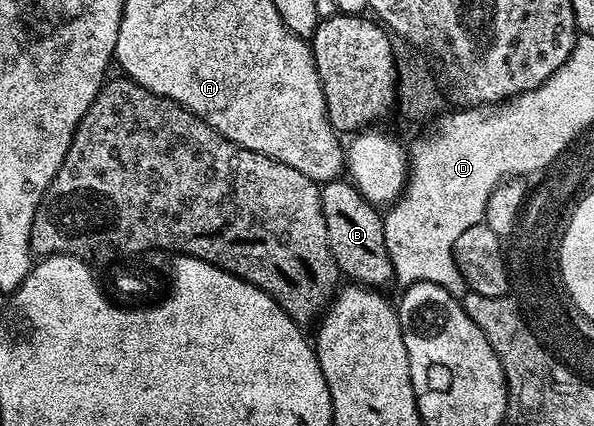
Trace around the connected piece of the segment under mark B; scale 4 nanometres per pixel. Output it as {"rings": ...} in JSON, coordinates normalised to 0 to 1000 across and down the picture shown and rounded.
{"rings":[[[571,413],[559,427],[540,430],[539,479],[545,526],[552,535],[552,573],[571,636],[584,655],[625,676],[650,676],[663,653],[660,610],[646,573],[645,505],[638,486],[621,474],[594,427]]]}

